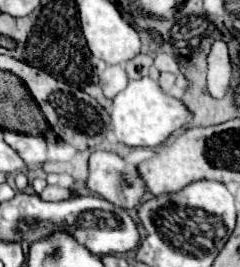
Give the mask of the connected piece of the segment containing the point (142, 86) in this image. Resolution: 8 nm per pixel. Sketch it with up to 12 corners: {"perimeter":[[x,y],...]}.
{"perimeter":[[133,75],[113,99],[113,131],[125,145],[157,147],[193,113]]}

